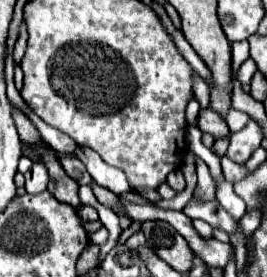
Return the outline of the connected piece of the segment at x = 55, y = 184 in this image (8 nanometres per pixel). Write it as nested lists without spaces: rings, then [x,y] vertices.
[[[34,145],[38,147],[38,151],[42,151],[42,155],[46,155],[46,167],[50,173],[50,183],[48,183],[48,191],[62,203],[70,205],[76,213],[82,207],[80,197],[78,197],[78,183],[74,183],[74,179],[70,179],[66,175],[66,171],[62,171],[60,163],[50,155],[50,151],[44,145]]]

